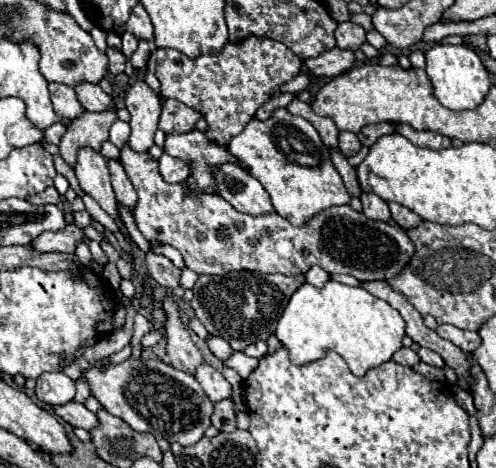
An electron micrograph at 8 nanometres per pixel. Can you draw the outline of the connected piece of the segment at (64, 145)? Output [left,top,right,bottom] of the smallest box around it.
[59,110,117,168]

